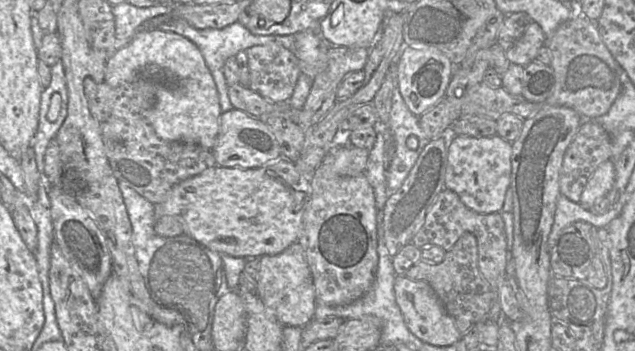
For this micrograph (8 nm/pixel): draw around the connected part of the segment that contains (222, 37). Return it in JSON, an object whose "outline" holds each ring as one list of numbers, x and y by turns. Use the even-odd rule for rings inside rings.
{"outline":[[172,16,167,23,161,24,157,29,166,32,174,32,184,36,199,48,215,82,222,113,233,109,228,95,228,84,223,74,224,64,228,58,235,56,238,52,244,52,246,49,256,45,279,44,292,52,295,45,294,35,255,35,239,21,222,29,196,29,184,20]]}

